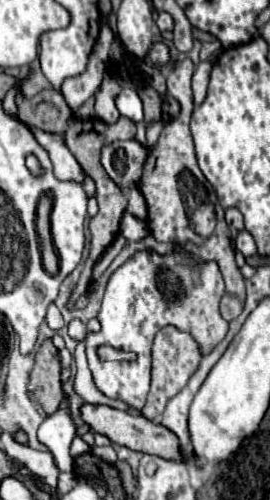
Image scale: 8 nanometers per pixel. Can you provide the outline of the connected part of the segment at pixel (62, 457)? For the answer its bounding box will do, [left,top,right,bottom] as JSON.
[38,399,76,471]

